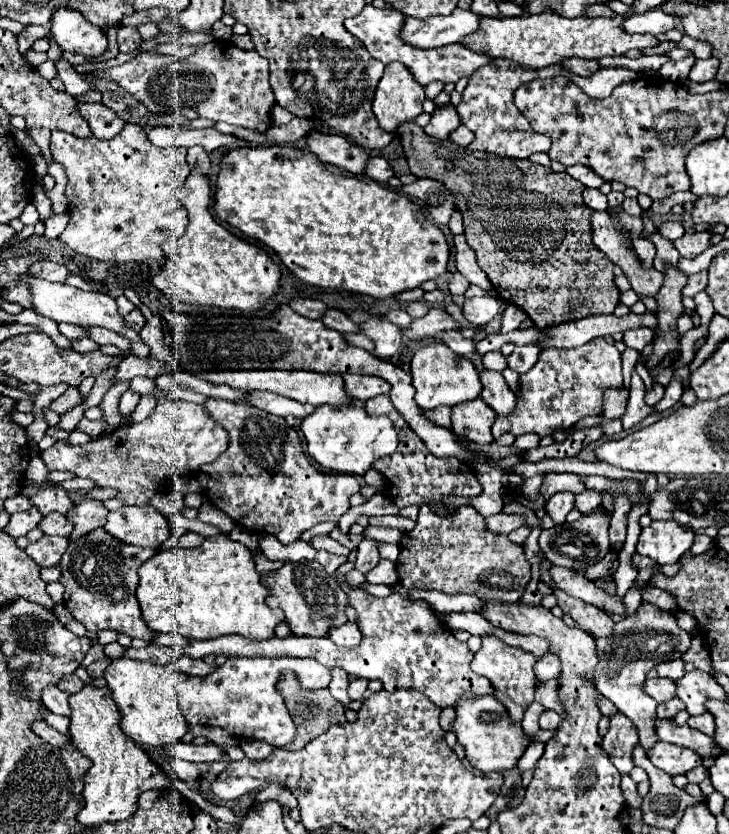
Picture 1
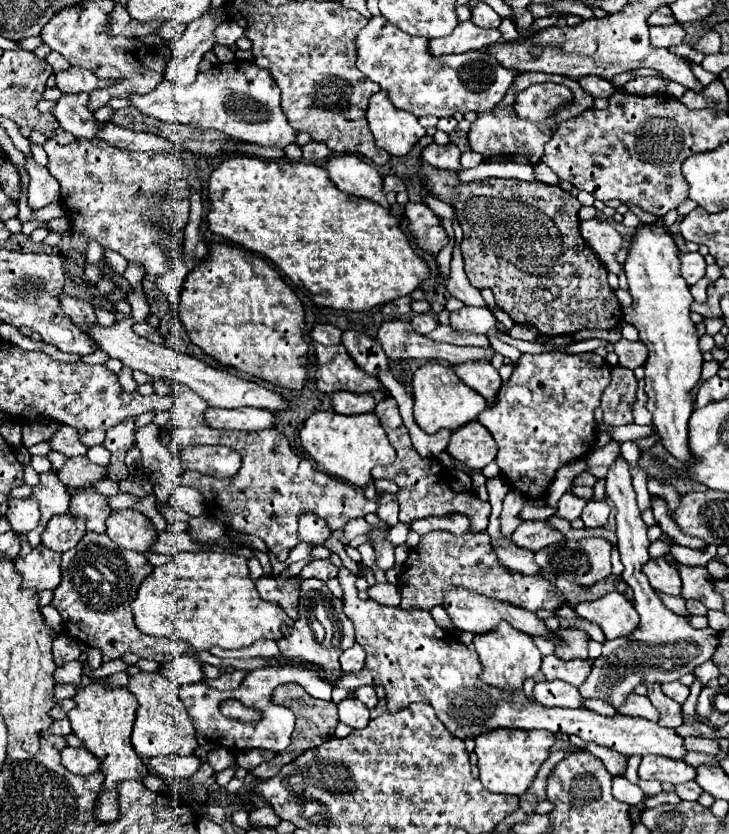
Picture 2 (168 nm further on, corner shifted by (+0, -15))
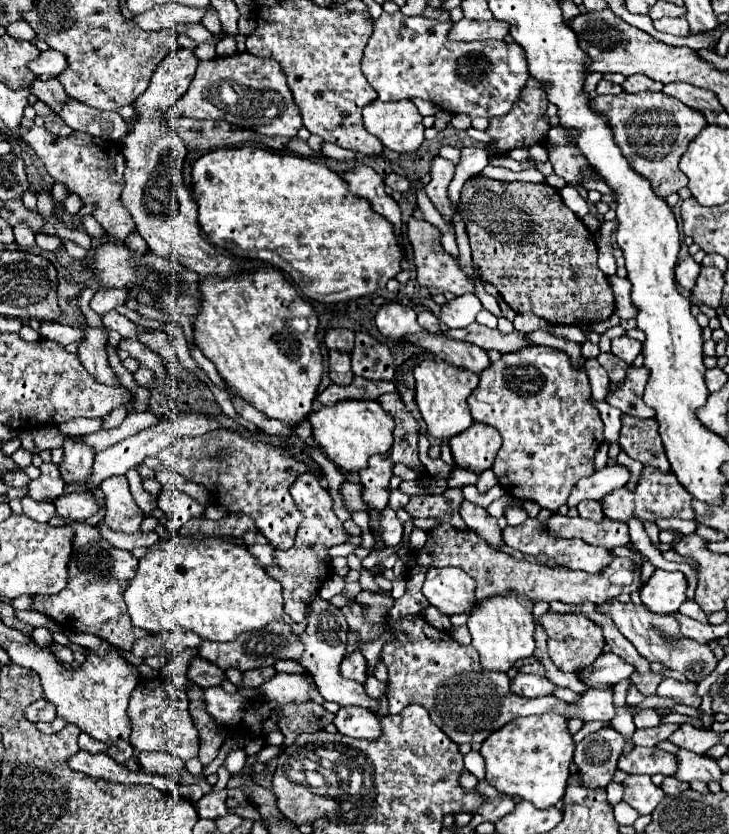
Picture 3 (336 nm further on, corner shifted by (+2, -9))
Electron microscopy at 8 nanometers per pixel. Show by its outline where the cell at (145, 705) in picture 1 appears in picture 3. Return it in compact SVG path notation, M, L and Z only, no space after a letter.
M156 676L156 678L144 678L138 682L138 686L132 692L128 716L132 722L132 734L130 744L144 752L144 750L166 750L182 760L188 760L198 754L198 730L194 726L194 720L188 712L188 696L178 690L168 678Z

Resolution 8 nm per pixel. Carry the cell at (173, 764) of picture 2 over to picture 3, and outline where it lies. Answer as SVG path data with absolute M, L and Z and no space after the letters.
M140 752L138 762L144 772L160 774L160 776L170 776L174 772L180 774L186 768L180 758L174 758L172 754L166 752Z

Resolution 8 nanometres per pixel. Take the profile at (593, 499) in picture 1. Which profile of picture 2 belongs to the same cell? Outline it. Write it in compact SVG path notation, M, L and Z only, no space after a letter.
M590 500L582 510L582 520L588 528L606 526L608 516L610 516L610 506L606 504L606 500Z

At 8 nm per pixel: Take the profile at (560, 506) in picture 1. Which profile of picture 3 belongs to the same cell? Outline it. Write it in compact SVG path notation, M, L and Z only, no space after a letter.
M620 464L604 466L596 470L592 476L582 478L578 486L574 486L574 490L570 492L570 498L566 504L574 508L582 500L602 500L610 490L622 488L628 482L628 478L630 478L630 472L626 466L620 466Z

